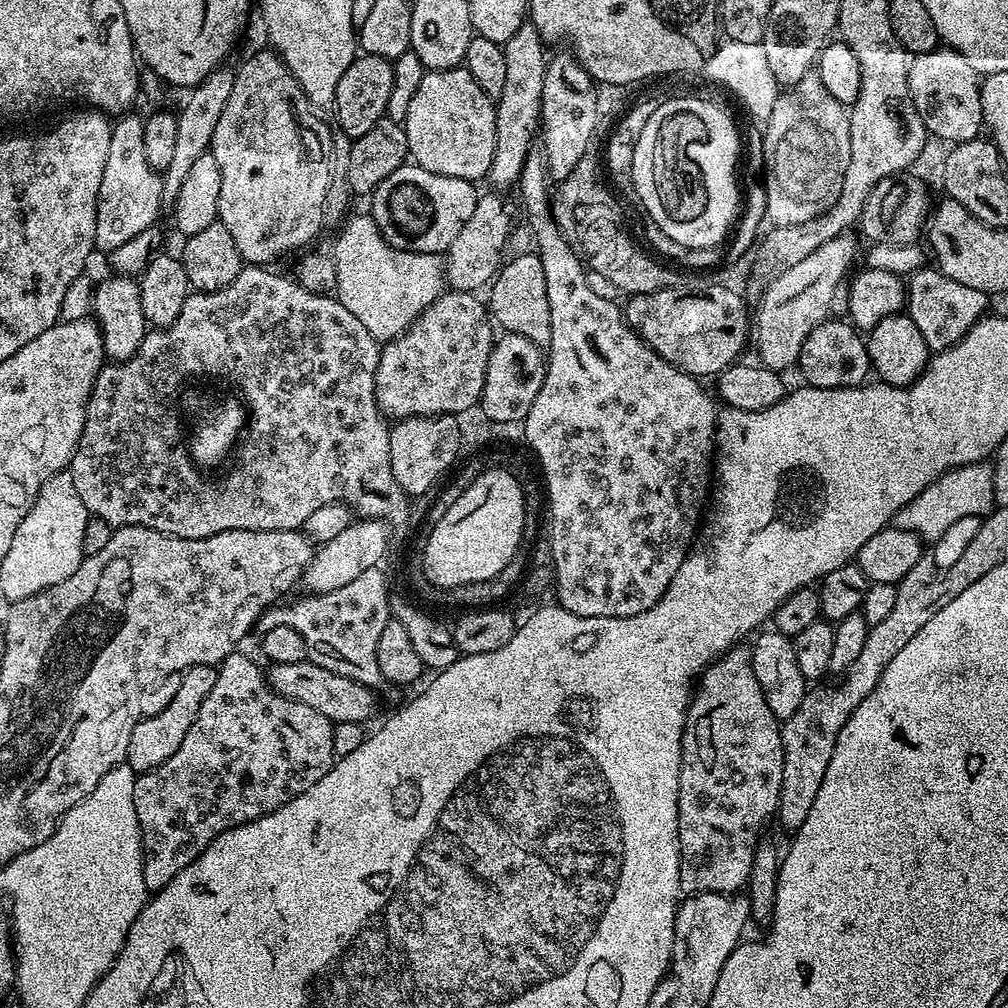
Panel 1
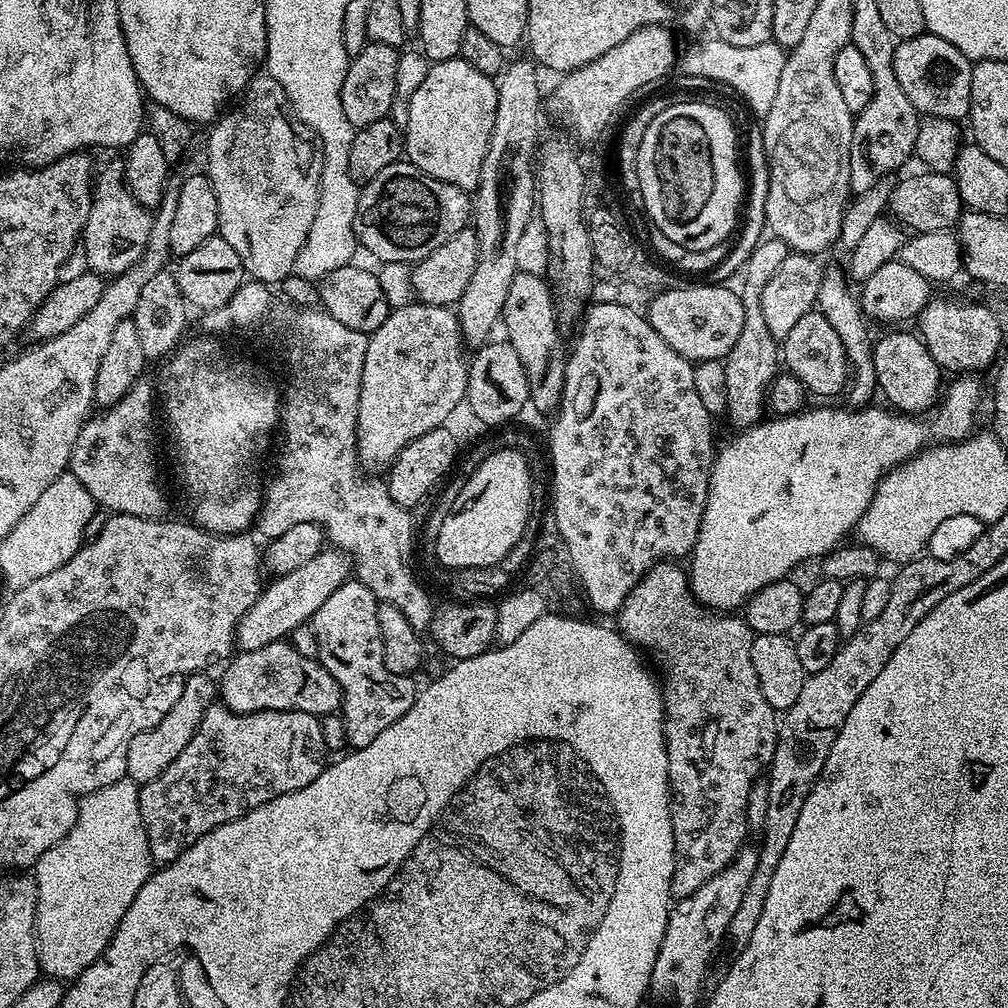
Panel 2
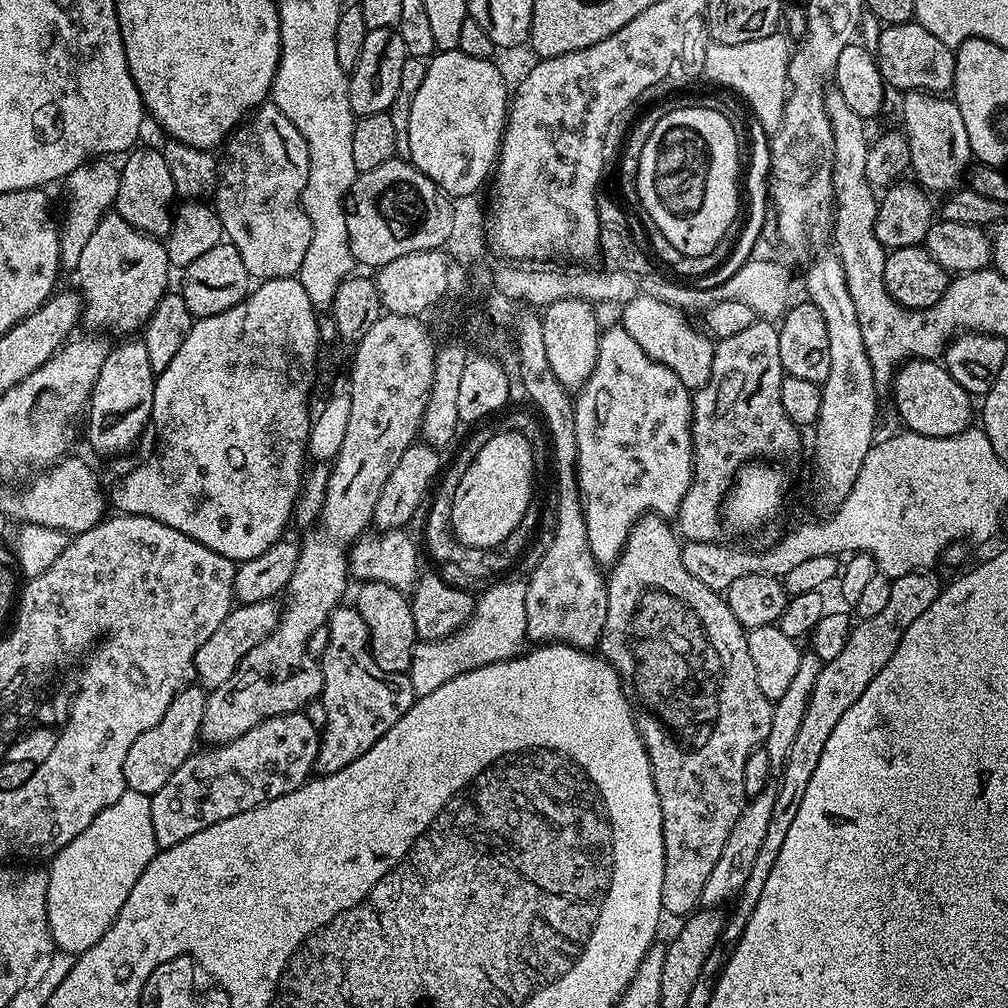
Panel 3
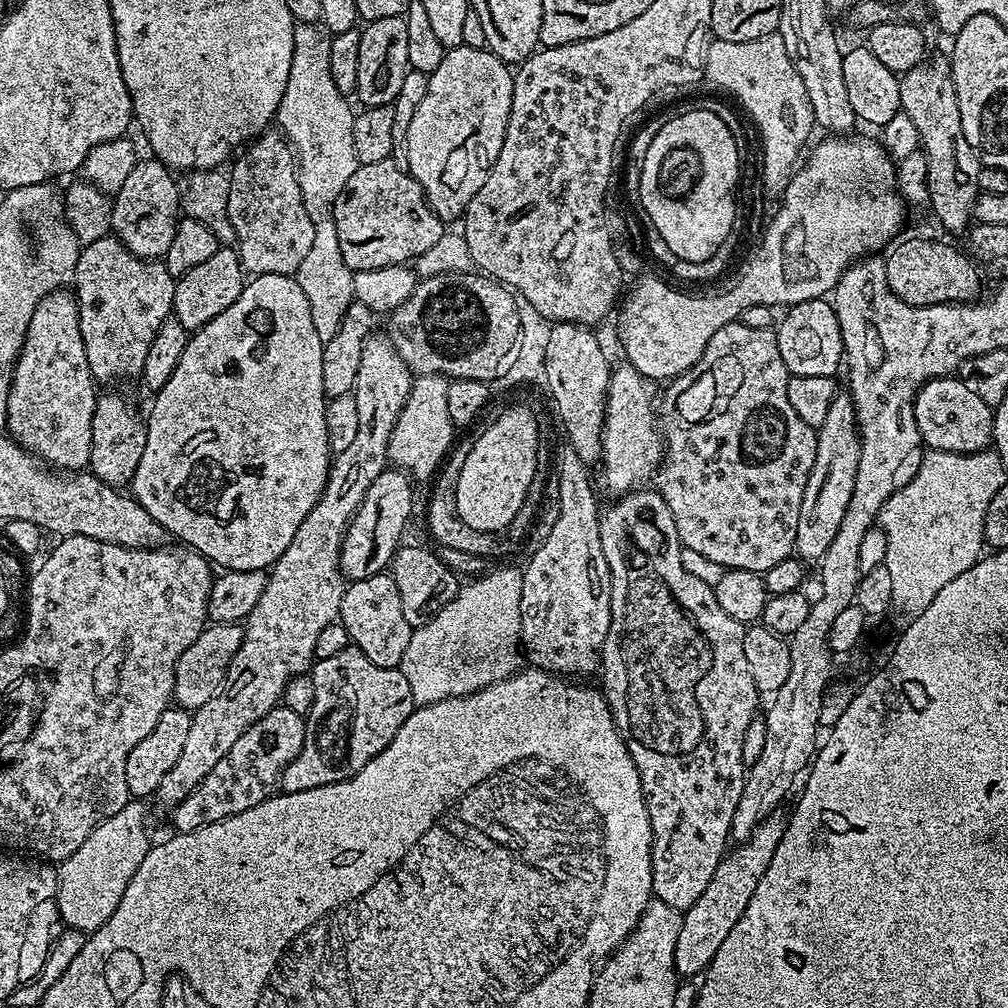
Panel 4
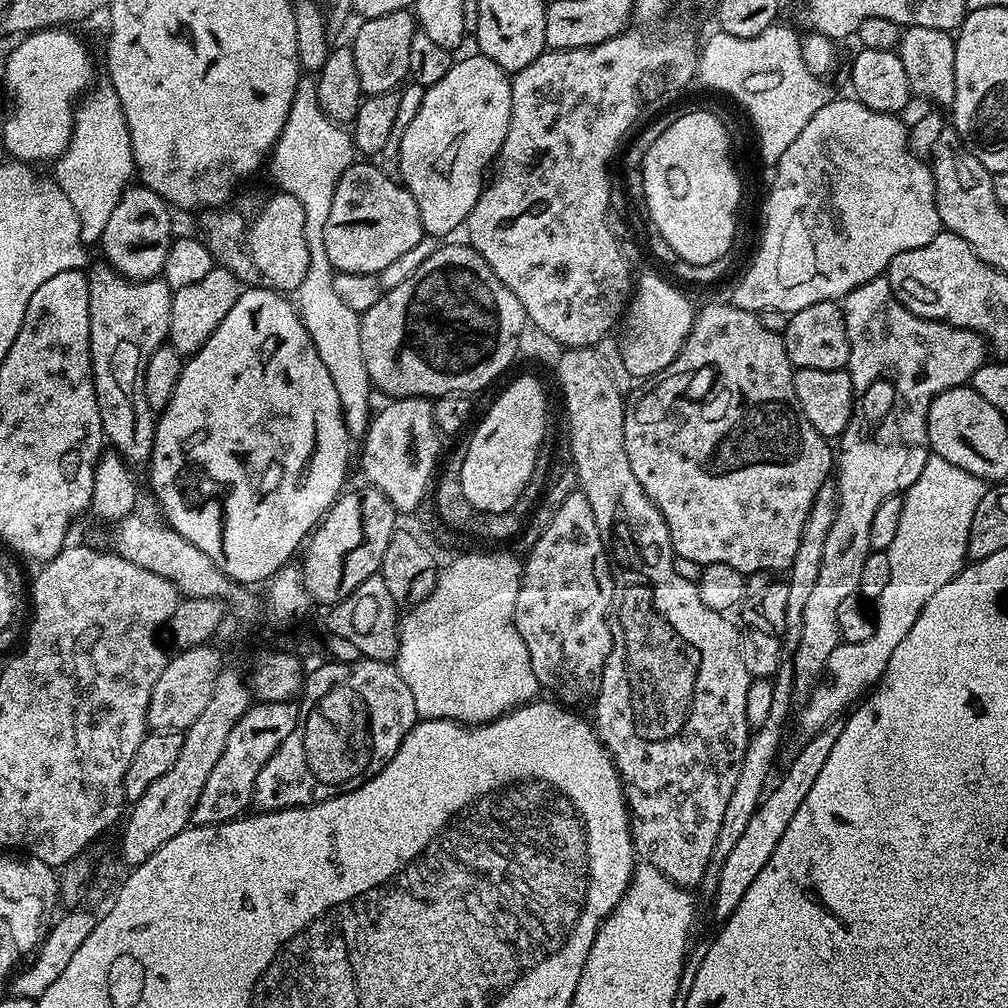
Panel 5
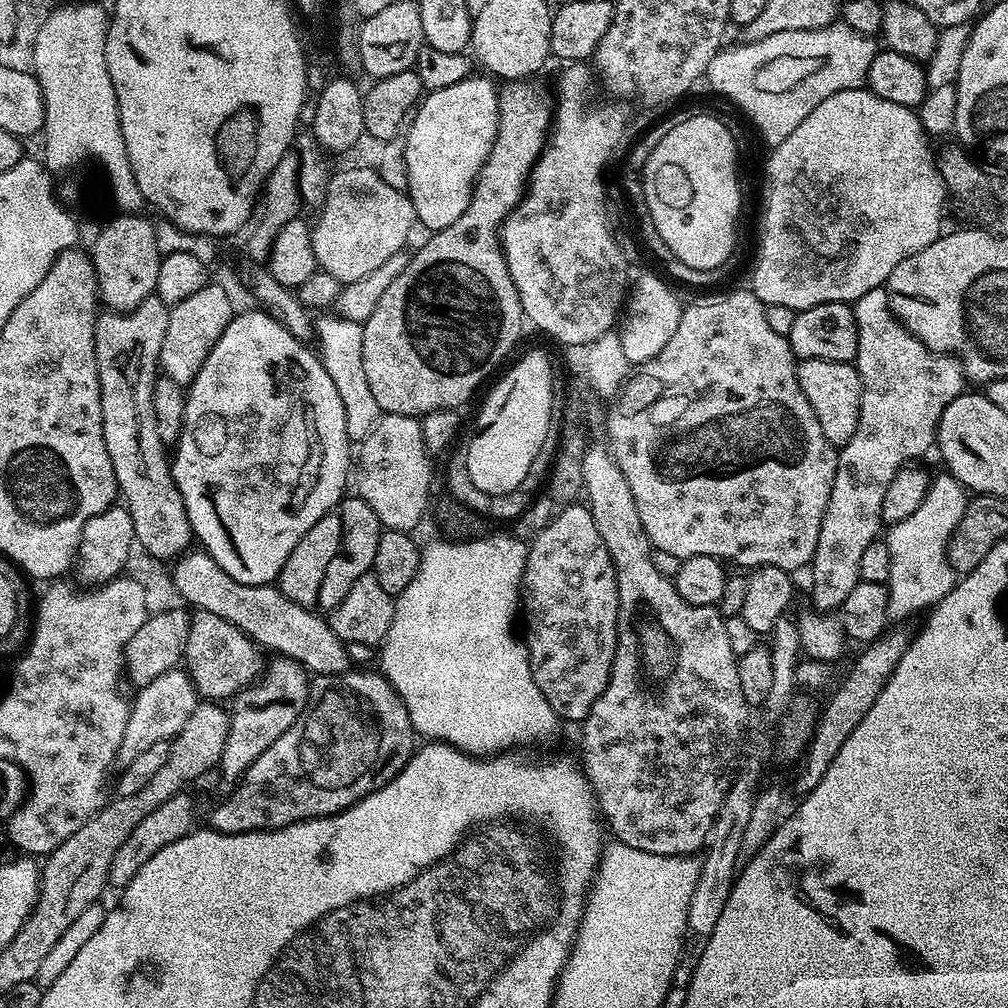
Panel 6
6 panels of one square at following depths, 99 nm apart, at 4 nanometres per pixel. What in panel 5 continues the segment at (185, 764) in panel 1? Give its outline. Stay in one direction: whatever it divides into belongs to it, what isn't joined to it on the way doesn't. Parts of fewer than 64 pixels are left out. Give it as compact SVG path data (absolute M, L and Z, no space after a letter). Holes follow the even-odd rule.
M286 700L256 702L248 707L246 714L238 718L234 730L230 730L222 758L218 758L214 770L210 770L210 778L206 778L206 786L202 786L202 798L198 798L198 806L194 806L193 825L224 824L228 820L243 817L249 811L258 770L262 770L262 766L270 762L274 750L286 742L294 730L297 715L297 705Z

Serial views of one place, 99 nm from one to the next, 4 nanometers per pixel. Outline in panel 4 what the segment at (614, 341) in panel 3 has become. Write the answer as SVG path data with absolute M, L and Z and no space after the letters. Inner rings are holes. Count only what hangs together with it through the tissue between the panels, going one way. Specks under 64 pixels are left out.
M620 362L611 369L608 378L608 405L604 411L604 433L600 439L600 460L604 469L600 476L604 479L604 488L613 492L613 497L619 498L627 492L643 489L647 480L655 477L664 454L664 437L661 425L658 423L658 384L657 381L646 378L634 370L627 362Z

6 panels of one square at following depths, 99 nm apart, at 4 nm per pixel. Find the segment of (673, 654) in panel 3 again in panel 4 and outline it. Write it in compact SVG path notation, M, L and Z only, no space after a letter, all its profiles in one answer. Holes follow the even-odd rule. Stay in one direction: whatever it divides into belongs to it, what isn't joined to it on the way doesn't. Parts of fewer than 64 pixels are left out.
M637 490L613 499L609 508L603 509L600 518L602 534L602 550L606 554L606 562L612 575L612 617L610 630L606 634L602 653L602 673L604 684L602 691L608 700L616 729L626 742L630 754L634 758L634 766L638 766L638 778L642 782L642 794L646 802L646 810L650 814L652 827L652 895L666 906L678 910L682 914L702 895L710 878L714 878L714 870L718 870L718 862L726 854L732 834L734 810L738 810L738 798L742 798L746 765L742 758L742 738L746 738L746 730L750 722L757 719L756 699L758 693L754 686L754 678L750 678L750 666L746 663L746 650L742 650L745 625L740 624L722 606L718 606L713 585L694 578L694 574L682 567L682 554L678 526L674 526L674 514L670 514L670 506L660 497L659 491Z

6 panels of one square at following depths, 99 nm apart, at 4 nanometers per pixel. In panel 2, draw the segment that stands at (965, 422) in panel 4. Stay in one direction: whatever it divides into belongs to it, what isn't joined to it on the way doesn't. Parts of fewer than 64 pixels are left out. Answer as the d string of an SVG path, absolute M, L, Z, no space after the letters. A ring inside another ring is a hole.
M904 330L885 331L888 333L873 343L876 387L879 395L881 397L884 395L889 400L887 403L895 411L901 414L924 414L924 411L927 413L942 395L942 383L940 384L942 369L936 365L924 341L915 331L900 331Z

